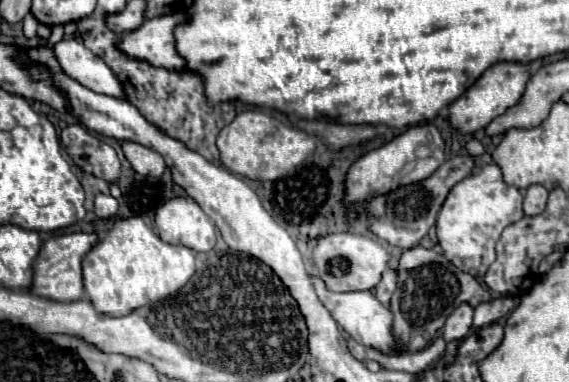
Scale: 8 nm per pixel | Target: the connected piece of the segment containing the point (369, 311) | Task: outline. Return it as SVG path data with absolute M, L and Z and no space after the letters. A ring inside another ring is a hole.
M311 275L311 283L315 287L315 293L317 293L319 301L331 311L333 319L345 329L345 333L351 339L355 339L361 345L375 347L375 349L379 349L383 353L393 353L393 331L391 331L393 315L385 305L381 305L377 301L377 297L371 291L355 291L353 295L351 293L349 295L333 293L323 285L323 279L317 277L317 275Z

